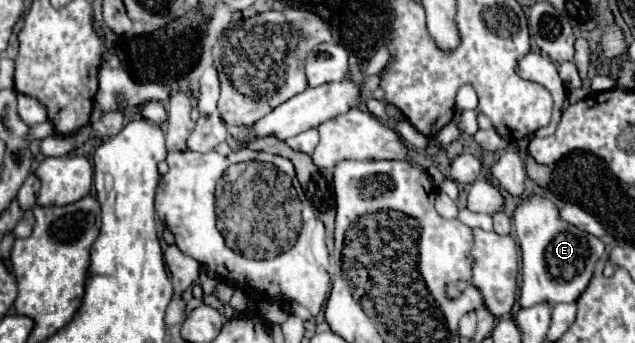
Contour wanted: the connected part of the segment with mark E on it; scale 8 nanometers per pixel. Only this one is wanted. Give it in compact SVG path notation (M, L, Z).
M530 194L514 208L514 228L522 248L522 308L538 302L574 302L588 286L604 242L558 218L558 206L540 194Z

